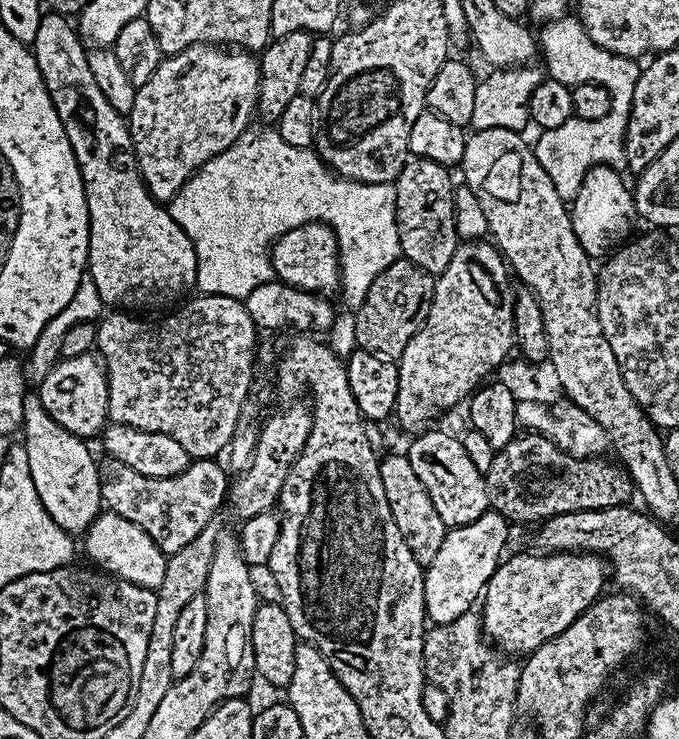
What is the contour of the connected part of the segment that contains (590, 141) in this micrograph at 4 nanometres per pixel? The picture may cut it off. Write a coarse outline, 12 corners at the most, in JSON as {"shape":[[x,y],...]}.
{"shape":[[576,18],[538,32],[543,67],[569,86],[597,84],[612,109],[534,140],[558,198],[591,168],[624,164],[642,68],[598,46]]}

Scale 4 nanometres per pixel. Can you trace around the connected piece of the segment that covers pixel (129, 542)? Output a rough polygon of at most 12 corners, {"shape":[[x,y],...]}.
{"shape":[[104,510],[83,533],[97,569],[155,590],[166,553]]}

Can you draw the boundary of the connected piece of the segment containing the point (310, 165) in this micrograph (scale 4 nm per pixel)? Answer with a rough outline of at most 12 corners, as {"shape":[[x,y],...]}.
{"shape":[[274,130],[241,136],[174,222],[292,220],[348,240],[345,281],[401,259],[392,184],[336,175]]}

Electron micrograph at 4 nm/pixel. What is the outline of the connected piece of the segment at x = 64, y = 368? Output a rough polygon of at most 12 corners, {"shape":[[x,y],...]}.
{"shape":[[89,354],[43,373],[38,402],[70,434],[99,437],[108,375]]}

